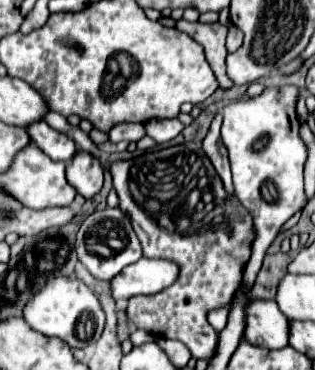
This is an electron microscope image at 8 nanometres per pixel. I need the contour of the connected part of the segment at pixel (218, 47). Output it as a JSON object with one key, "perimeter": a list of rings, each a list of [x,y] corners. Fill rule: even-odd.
{"perimeter":[[[176,21],[176,29],[188,33],[194,41],[198,41],[202,47],[204,47],[204,53],[206,53],[206,59],[220,83],[220,87],[228,89],[232,87],[232,81],[226,77],[226,47],[224,47],[224,41],[226,41],[226,33],[228,33],[228,27],[220,25],[220,23],[200,23],[200,21]]]}

